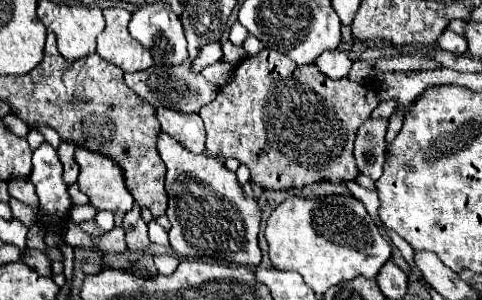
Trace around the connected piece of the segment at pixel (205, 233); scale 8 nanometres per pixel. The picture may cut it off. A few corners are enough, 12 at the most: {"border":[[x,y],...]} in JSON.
{"border":[[160,134],[170,246],[258,266],[262,212],[236,174]]}

